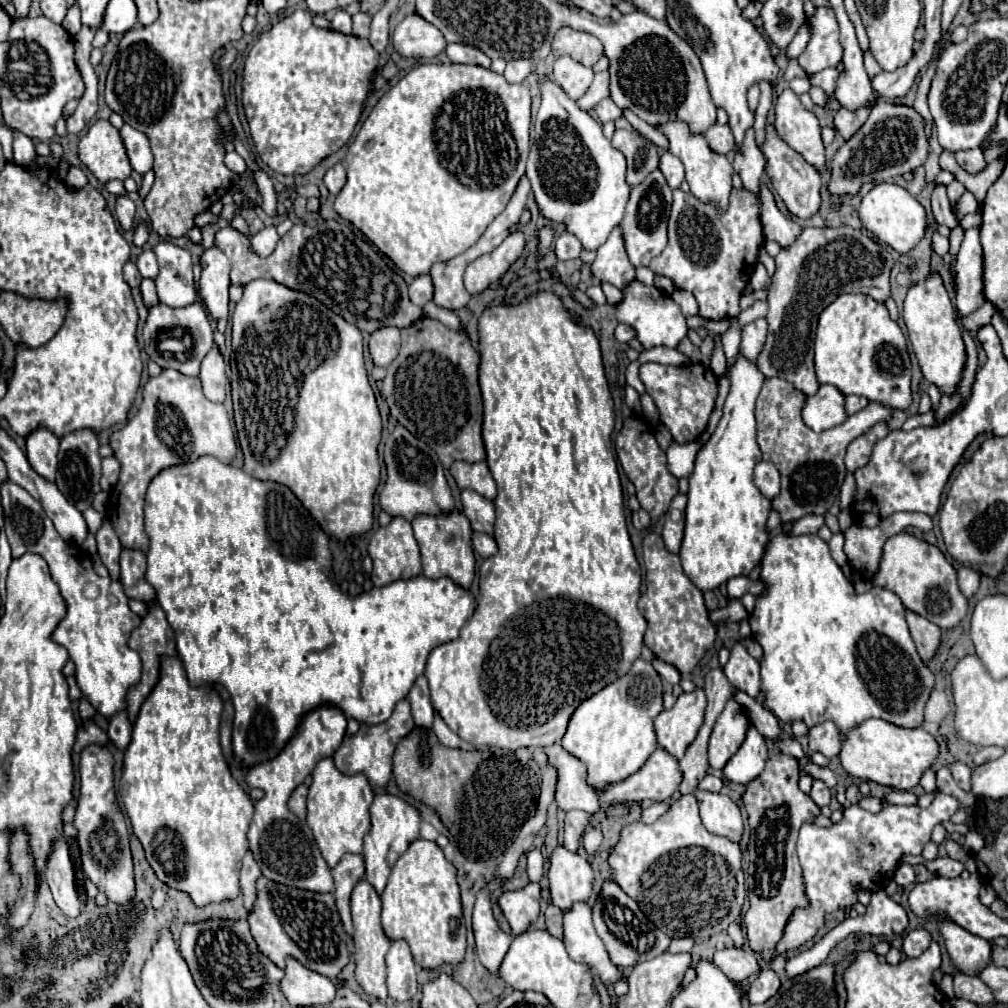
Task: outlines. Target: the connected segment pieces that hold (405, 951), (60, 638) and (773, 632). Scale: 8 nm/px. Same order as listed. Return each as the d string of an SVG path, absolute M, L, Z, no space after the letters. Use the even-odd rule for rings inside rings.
M392 941L386 955L388 995L396 1001L410 1001L416 991L416 965L406 941Z
M6 481L2 485L2 505L6 515L6 535L12 547L12 557L20 557L26 551L42 555L50 565L50 575L62 591L68 605L68 615L62 619L52 639L68 649L70 659L76 665L76 681L82 689L86 701L106 719L126 709L126 693L136 681L140 681L142 661L136 651L128 647L130 633L140 625L140 617L128 607L128 599L122 591L121 581L104 579L92 569L90 557L80 549L72 547L60 539L50 517L44 513L42 505L20 485ZM94 583L100 589L96 599L84 595L84 585ZM113 593L113 603L109 595Z
M776 535L762 559L762 579L768 589L756 599L750 627L764 655L760 661L766 707L784 723L804 721L808 727L832 721L844 739L866 719L884 719L896 727L914 729L924 721L924 705L934 689L934 673L922 663L908 633L904 605L888 589L874 587L869 595L856 595L818 535Z

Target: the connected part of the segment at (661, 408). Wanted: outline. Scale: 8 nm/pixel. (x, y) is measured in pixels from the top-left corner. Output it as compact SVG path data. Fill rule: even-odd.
M644 363L640 367L640 379L646 387L646 393L656 403L662 425L670 431L676 443L686 445L706 431L708 417L714 409L714 401L718 395L718 379L710 369L706 369L704 365L670 367L660 363Z

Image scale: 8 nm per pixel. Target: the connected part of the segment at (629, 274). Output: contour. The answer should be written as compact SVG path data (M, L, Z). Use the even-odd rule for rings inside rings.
M616 227L610 233L608 241L598 247L596 261L592 263L590 271L592 271L592 277L596 277L600 283L610 283L618 289L624 289L624 285L628 285L628 281L636 277L634 267L630 265L624 249L620 227Z

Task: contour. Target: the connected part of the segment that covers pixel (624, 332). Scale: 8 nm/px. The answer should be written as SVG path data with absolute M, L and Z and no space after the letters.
M618 324L615 329L614 336L620 343L628 343L630 339L634 339L634 337L636 337L636 333L634 329L628 327L628 325Z

